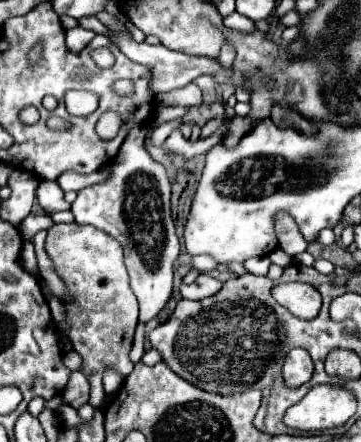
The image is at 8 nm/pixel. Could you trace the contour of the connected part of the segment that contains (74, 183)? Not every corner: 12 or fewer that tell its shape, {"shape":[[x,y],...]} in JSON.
{"shape":[[67,171],[57,179],[63,192],[78,192],[105,181],[111,172]]}

